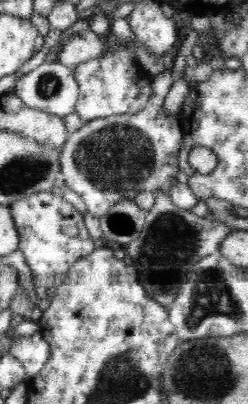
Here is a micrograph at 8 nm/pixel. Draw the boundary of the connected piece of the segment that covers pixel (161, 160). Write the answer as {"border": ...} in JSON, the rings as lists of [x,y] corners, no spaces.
{"border":[[[169,69],[151,77],[152,96],[146,106],[132,115],[112,115],[87,121],[68,136],[60,149],[59,163],[65,187],[82,197],[88,213],[104,217],[120,200],[134,200],[140,192],[164,192],[178,184],[178,153],[183,128],[178,116],[167,114],[163,102],[173,85]]]}

